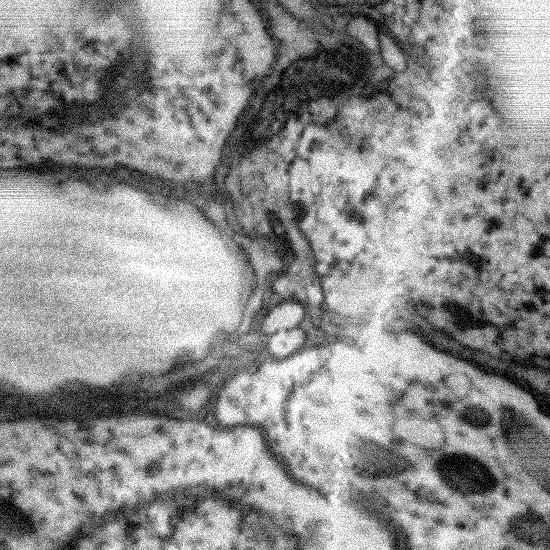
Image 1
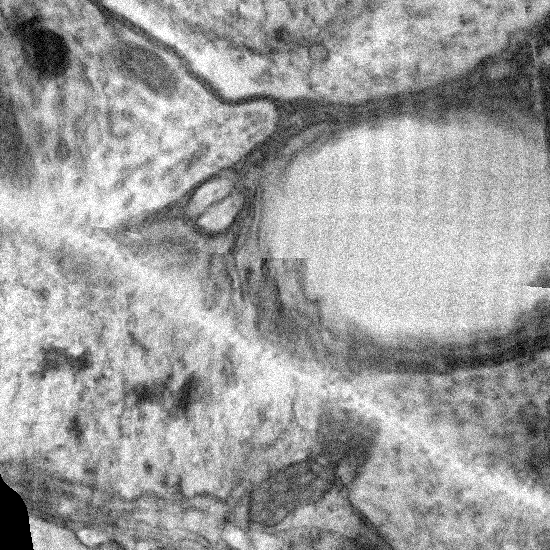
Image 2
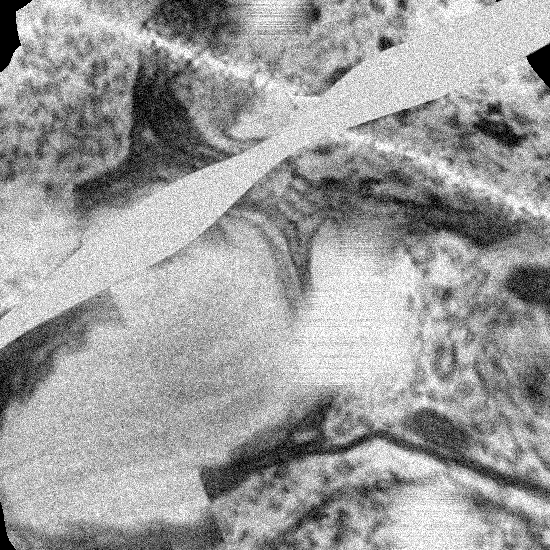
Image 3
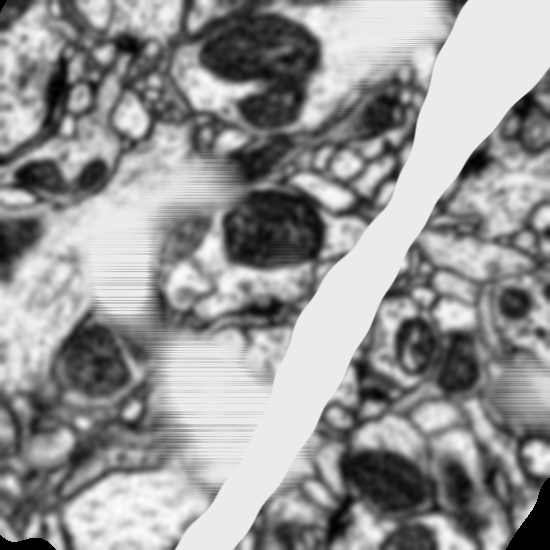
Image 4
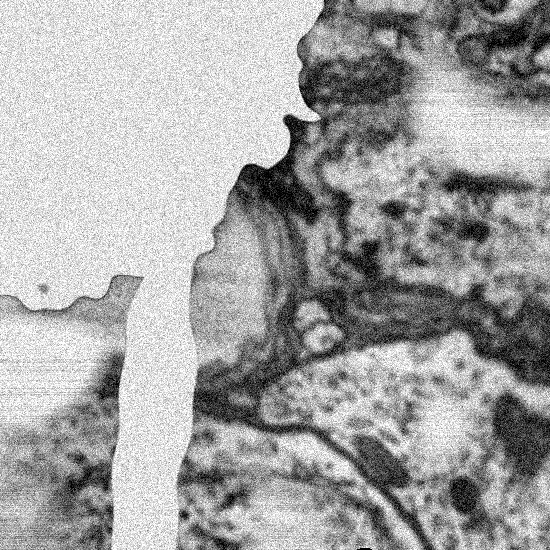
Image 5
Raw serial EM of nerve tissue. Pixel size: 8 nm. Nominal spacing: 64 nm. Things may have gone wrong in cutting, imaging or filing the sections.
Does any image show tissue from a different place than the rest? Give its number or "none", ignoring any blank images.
4

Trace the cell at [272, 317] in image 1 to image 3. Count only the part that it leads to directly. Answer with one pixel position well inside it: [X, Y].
[325, 244]

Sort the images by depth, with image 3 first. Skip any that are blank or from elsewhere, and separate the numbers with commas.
3, 5, 2, 1

